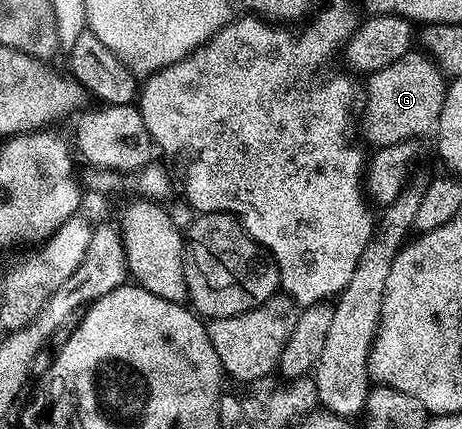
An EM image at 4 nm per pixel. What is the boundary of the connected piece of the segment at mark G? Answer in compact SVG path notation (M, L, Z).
M412 48L388 67L369 73L366 80L368 80L368 91L364 94L364 115L361 118L359 115L358 126L360 122L360 130L372 148L420 140L423 134L431 135L435 131L444 103L446 76L427 54Z

